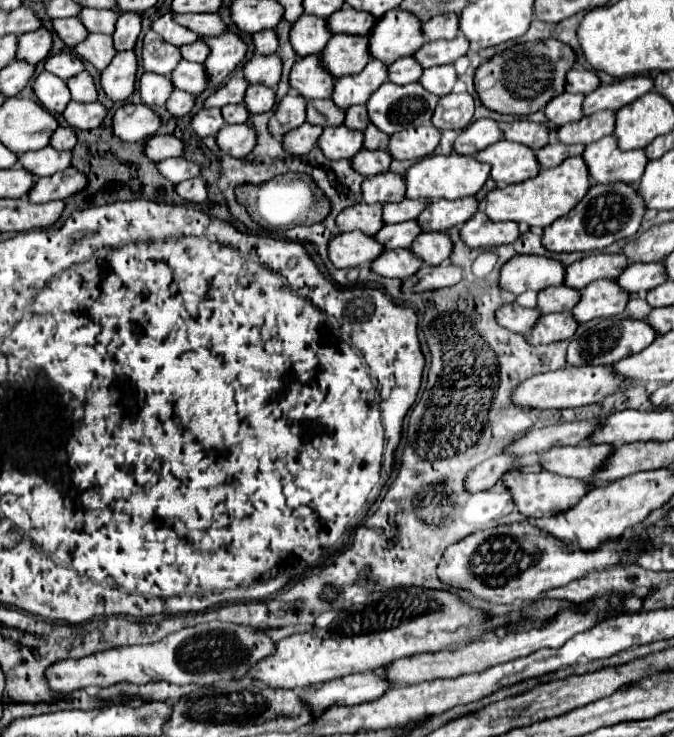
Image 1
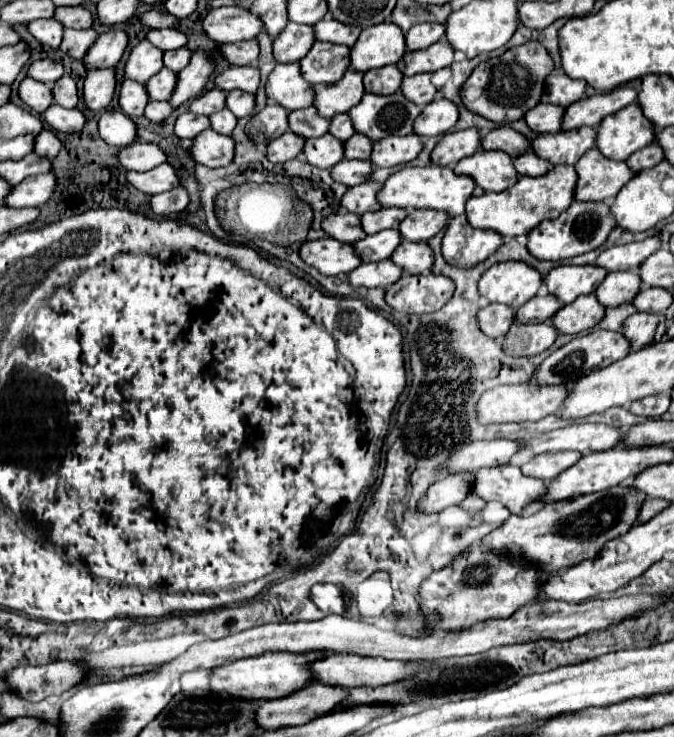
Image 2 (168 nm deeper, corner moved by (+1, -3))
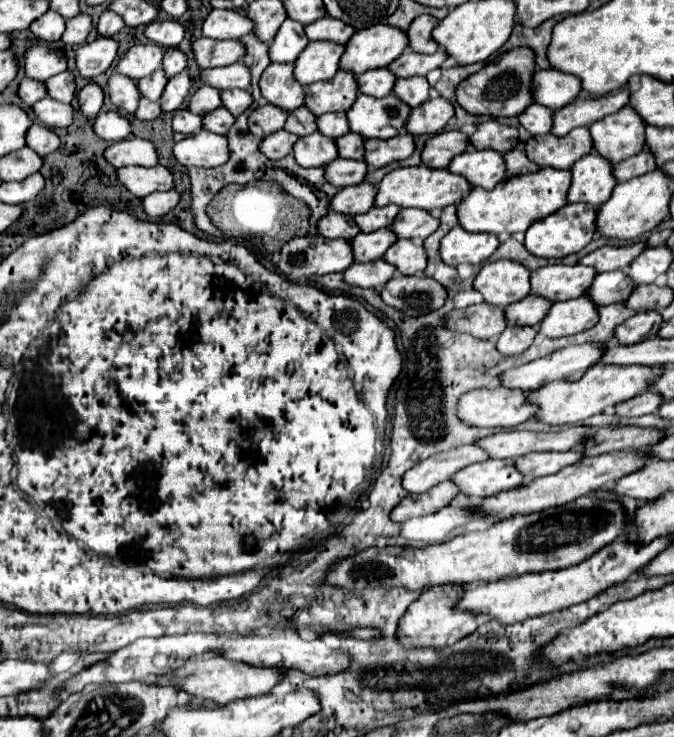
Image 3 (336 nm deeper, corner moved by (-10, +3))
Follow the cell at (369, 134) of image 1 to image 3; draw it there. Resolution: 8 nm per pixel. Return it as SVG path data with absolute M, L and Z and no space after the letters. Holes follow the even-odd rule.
M344 134L340 138L336 138L338 150L342 158L354 158L354 160L362 160L364 158L364 138L360 138L360 134Z

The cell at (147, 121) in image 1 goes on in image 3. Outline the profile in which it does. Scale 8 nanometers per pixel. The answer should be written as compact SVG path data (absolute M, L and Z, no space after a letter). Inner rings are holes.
M112 110L112 112L98 114L94 132L108 142L118 142L118 140L126 140L132 134L132 126L124 114L120 114L118 110Z

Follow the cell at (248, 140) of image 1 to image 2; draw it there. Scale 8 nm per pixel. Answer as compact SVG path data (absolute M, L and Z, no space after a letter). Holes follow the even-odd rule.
M207 128L193 138L189 156L195 160L195 164L203 164L209 168L225 166L233 160L233 140Z

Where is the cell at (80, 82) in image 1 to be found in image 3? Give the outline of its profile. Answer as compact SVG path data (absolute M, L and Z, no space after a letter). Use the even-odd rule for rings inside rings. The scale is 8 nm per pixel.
M66 70L56 74L54 78L46 80L46 88L48 88L48 96L56 98L58 102L70 104L76 96L76 82L74 82L74 72Z

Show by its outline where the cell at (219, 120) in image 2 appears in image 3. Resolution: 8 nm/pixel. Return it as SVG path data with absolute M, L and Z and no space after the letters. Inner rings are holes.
M222 106L222 108L216 108L214 112L204 116L204 126L202 128L210 130L210 132L216 132L216 134L228 134L234 120L236 118L232 114L228 114L228 110L224 110L224 106Z

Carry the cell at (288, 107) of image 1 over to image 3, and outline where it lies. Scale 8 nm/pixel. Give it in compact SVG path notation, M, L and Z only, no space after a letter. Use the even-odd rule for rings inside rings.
M266 104L256 108L250 116L248 116L248 128L256 138L266 138L266 134L274 134L280 128L284 128L284 122L288 118L286 110L280 110L278 106Z

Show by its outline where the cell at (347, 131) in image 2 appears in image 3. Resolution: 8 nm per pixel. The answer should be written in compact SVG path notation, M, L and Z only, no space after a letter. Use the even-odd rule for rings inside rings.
M332 112L332 114L322 114L318 118L318 130L330 138L340 138L350 132L346 112Z

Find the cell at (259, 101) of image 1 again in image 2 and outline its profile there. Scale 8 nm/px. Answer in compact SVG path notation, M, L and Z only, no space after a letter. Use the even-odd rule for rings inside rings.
M233 90L233 92L227 94L225 106L227 106L237 118L251 116L253 110L255 110L255 96L249 94L249 92L237 92L237 90Z

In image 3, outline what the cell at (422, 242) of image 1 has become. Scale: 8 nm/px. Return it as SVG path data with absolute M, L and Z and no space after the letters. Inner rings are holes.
M398 240L392 250L384 254L384 260L394 264L398 272L406 276L422 276L428 264L428 256L424 254L424 246L414 240Z

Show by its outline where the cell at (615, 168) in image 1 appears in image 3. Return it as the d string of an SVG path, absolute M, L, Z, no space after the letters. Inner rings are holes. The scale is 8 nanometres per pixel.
M590 152L572 166L568 202L588 202L598 208L612 196L612 188L616 188L616 184L612 162L604 162L596 152Z

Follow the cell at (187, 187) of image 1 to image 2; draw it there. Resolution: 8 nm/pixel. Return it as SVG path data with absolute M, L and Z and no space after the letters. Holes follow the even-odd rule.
M177 186L169 192L161 192L149 198L149 206L157 216L169 216L173 212L181 212L187 208L187 204L189 204L189 196L183 186Z

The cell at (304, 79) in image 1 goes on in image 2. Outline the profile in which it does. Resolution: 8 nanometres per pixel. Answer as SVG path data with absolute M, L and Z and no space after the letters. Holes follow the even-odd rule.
M297 62L277 64L265 82L267 98L283 106L285 110L307 108L313 102L313 90L305 84Z

